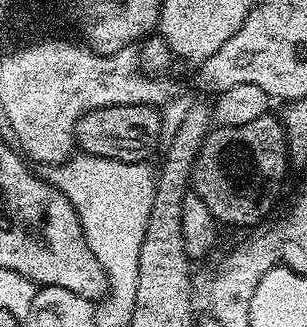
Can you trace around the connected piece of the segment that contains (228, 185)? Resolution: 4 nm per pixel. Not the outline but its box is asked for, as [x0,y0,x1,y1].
[192,114,288,228]

